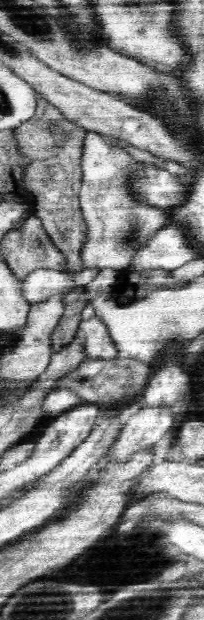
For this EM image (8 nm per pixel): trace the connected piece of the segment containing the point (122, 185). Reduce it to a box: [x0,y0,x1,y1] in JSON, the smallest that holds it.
[79,132,167,270]

